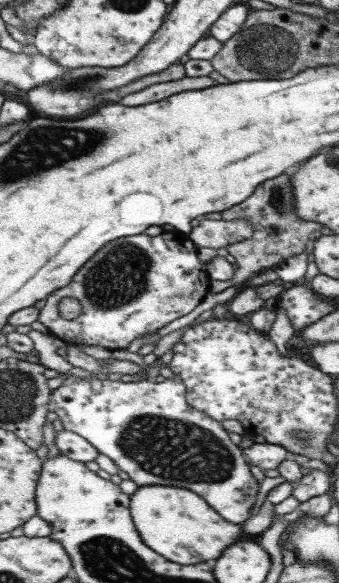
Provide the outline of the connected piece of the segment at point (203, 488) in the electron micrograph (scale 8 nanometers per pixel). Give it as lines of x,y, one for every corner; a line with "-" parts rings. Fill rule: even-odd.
58,374
57,376
64,375
66,378
63,380
63,384
54,390
51,390
51,401
47,410
49,412
55,412
57,418
61,420
63,429
68,432
73,432
78,436
81,436
84,440
87,440
93,447
95,447
100,454
108,456
114,464
119,467
123,472
129,475
129,478
137,484
137,486
153,486
153,484
163,484
163,486
171,486
175,488
187,488
203,497
208,505
211,505
225,520
233,524
242,524
245,520
251,518
251,510
255,506
255,500
257,500
257,494
259,494
259,481
255,479
255,476
249,470
249,463
244,458
241,452
241,448
233,444
228,436
227,432
223,428
221,421
213,420
210,416
207,416
205,412
201,412
193,408
187,403
187,389
180,379
169,379
163,382
155,382
155,380
149,381
137,381
137,382
123,382
115,380
82,380
79,376
73,376
73,374

